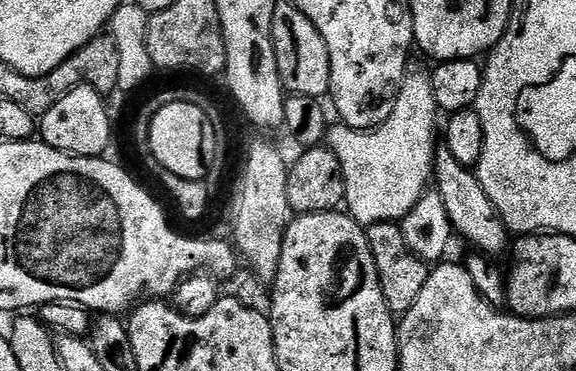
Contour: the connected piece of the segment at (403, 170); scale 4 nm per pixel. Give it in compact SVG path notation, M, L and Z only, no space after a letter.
M414 70L407 71L402 80L402 93L398 95L392 114L386 119L384 127L370 131L348 128L345 126L331 127L328 132L328 147L340 158L340 166L344 170L344 186L346 187L345 211L357 224L389 224L401 222L416 206L420 195L418 188L418 155L422 152L422 112L414 108L414 96L424 92L424 76Z

